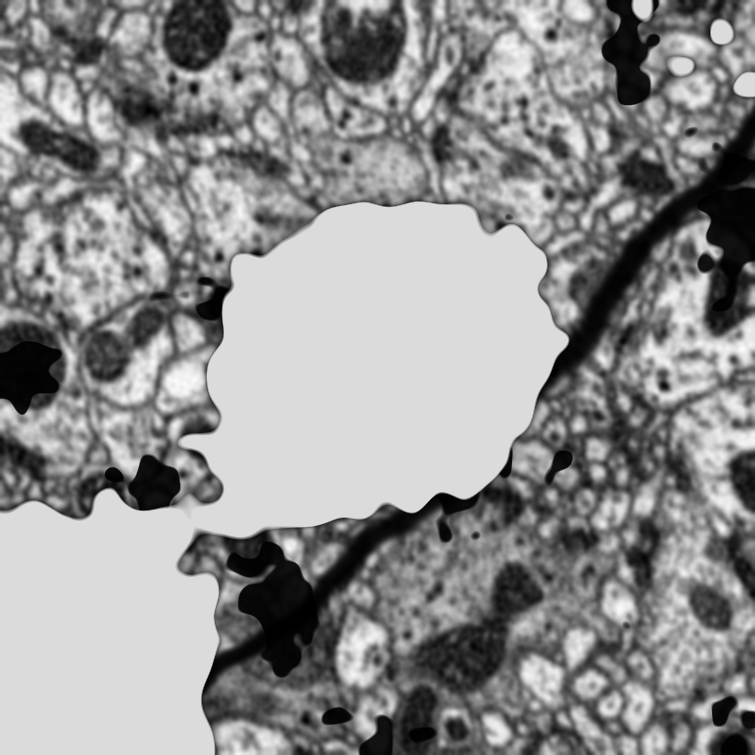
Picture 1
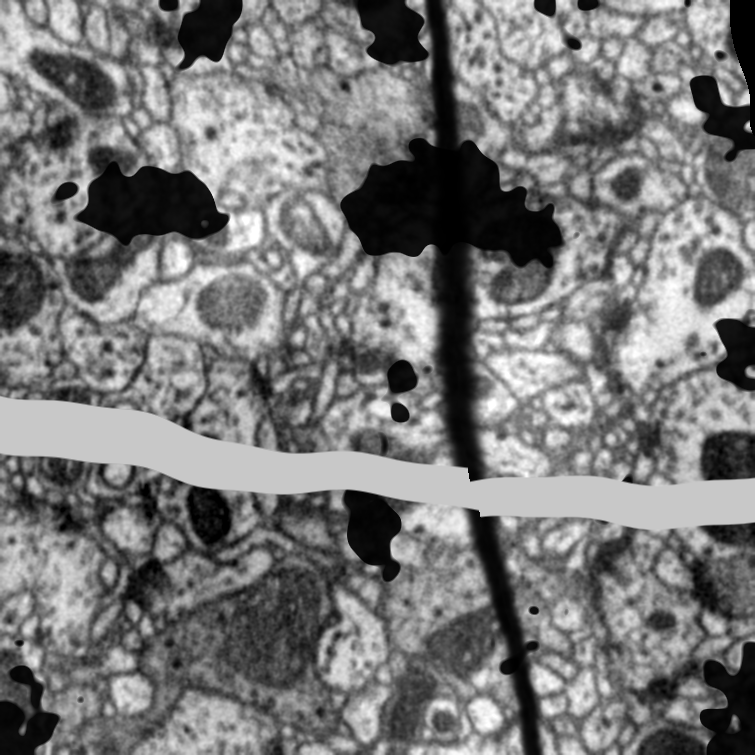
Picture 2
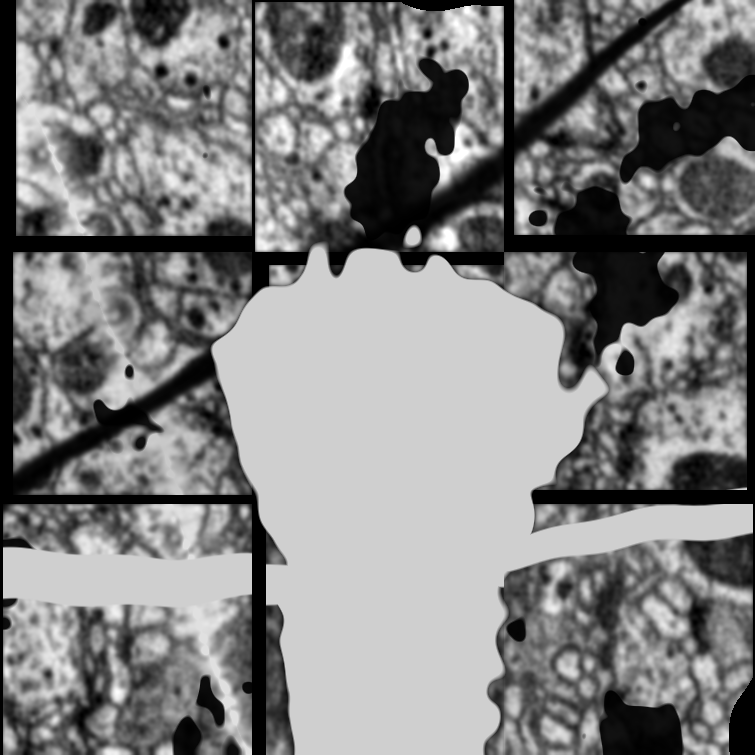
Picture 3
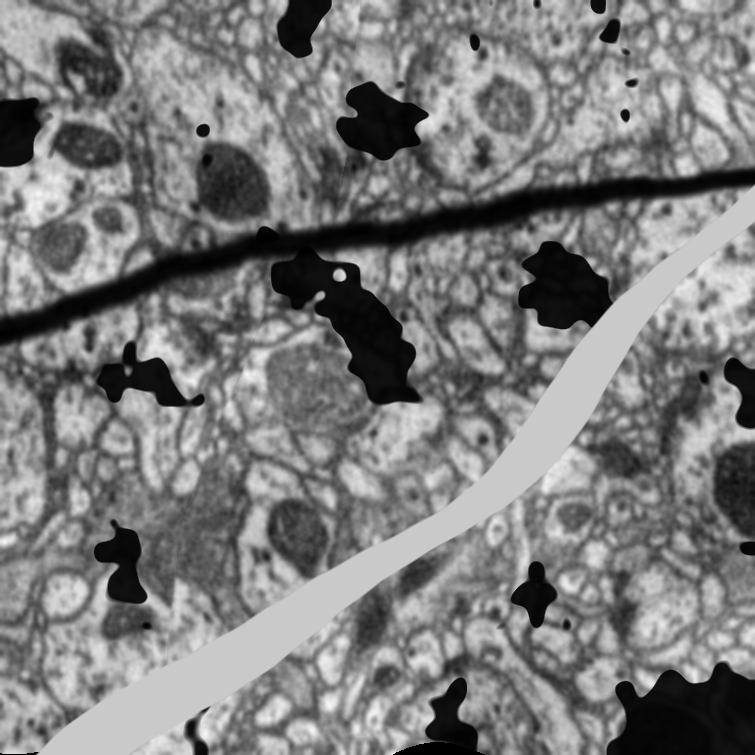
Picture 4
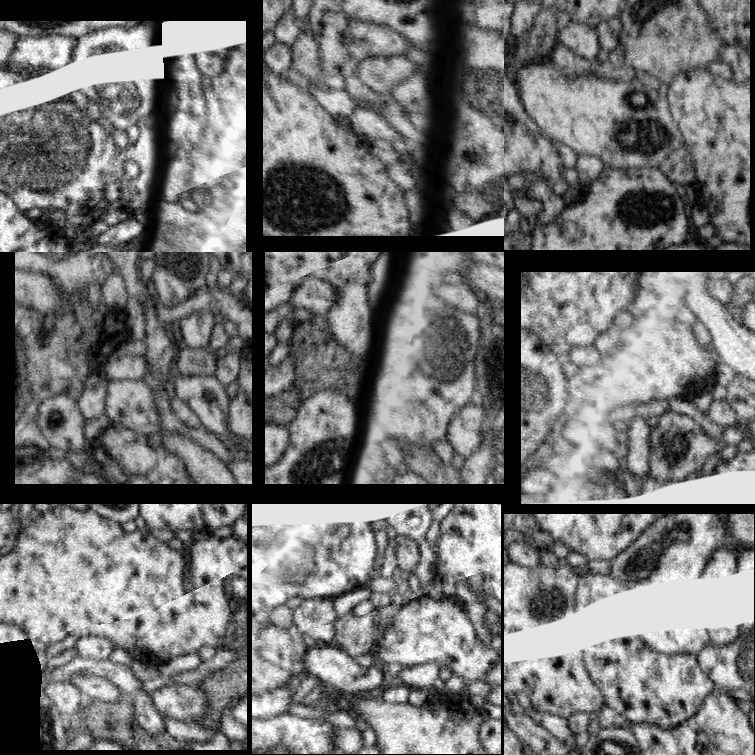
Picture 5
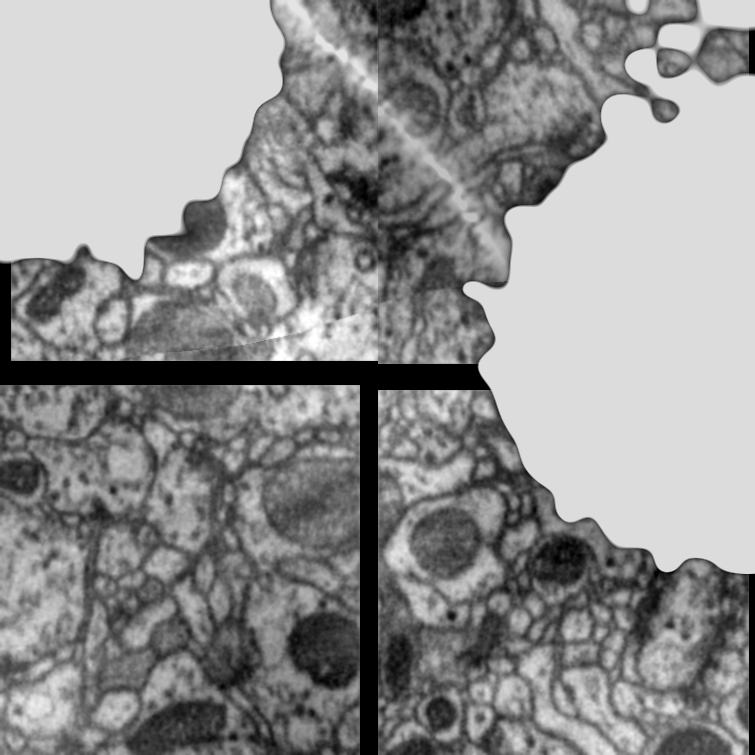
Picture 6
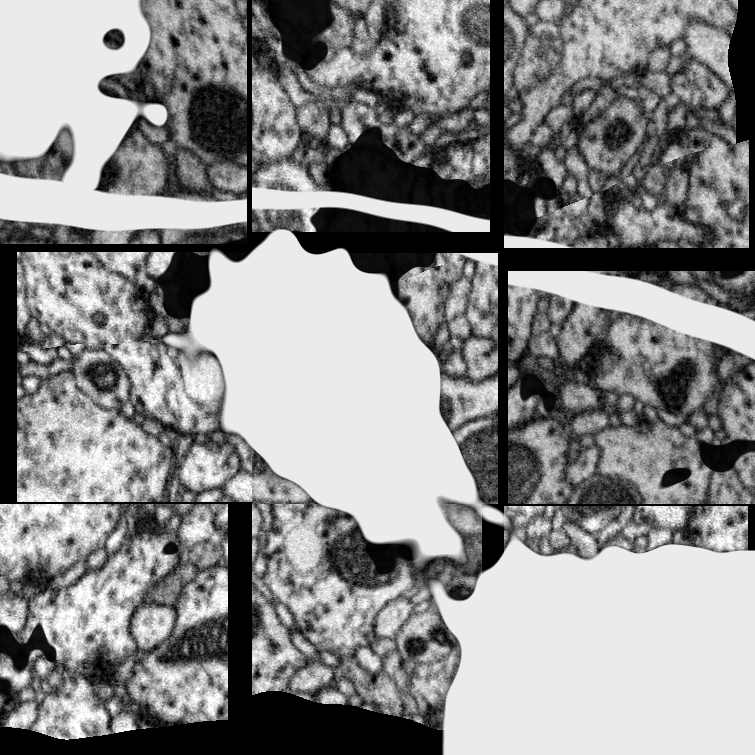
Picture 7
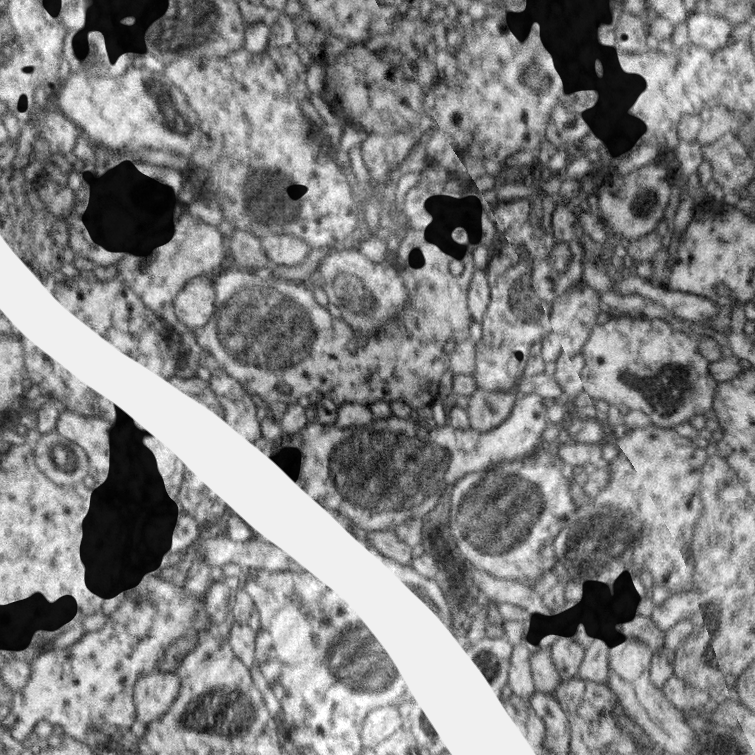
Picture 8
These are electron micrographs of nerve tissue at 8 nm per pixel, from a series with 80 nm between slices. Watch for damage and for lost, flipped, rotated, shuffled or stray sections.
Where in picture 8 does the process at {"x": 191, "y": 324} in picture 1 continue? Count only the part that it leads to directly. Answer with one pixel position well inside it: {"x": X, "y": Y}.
{"x": 195, "y": 305}

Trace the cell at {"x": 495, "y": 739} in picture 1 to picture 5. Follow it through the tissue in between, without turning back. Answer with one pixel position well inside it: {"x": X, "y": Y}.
{"x": 60, "y": 418}

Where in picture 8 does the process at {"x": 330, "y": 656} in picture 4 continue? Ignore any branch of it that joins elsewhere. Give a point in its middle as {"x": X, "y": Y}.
{"x": 382, "y": 723}

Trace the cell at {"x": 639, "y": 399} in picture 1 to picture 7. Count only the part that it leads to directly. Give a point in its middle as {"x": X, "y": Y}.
{"x": 743, "y": 161}

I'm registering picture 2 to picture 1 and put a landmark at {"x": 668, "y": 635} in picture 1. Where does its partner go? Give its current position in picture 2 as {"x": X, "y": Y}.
{"x": 615, "y": 642}

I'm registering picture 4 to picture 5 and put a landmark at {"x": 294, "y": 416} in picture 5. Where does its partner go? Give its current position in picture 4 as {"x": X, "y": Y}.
{"x": 102, "y": 569}

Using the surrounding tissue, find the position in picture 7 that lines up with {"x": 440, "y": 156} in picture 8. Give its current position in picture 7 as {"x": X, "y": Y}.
{"x": 378, "y": 78}

